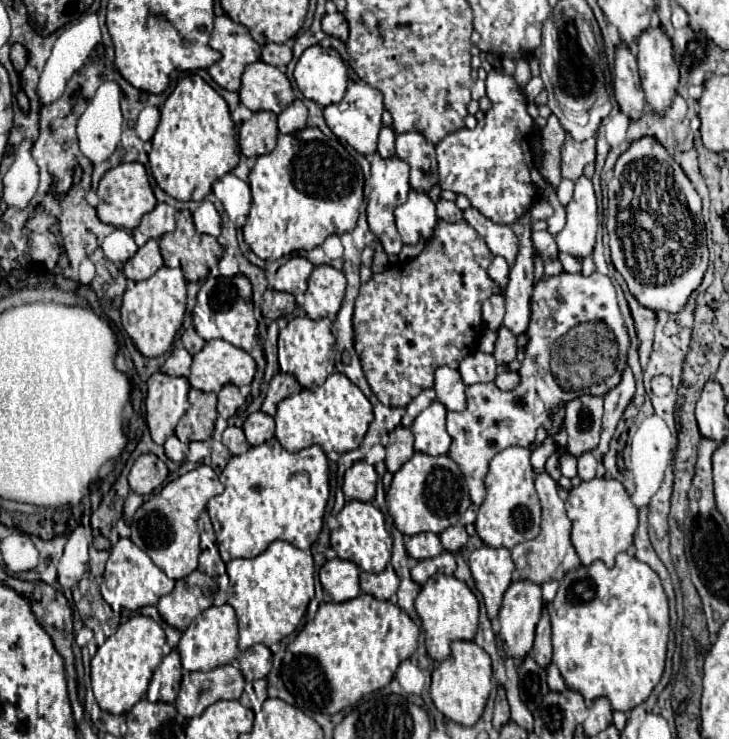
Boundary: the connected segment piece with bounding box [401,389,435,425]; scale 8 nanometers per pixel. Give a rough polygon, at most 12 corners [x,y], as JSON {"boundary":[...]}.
{"boundary":[[435,389],[423,391],[407,405],[401,423],[411,425],[435,399]]}

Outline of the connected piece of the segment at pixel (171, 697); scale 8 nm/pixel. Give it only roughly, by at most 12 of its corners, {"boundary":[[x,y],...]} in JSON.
{"boundary":[[177,649],[163,657],[147,699],[175,703],[182,665]]}

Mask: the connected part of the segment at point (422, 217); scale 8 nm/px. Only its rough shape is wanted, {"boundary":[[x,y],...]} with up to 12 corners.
{"boundary":[[409,191],[395,207],[403,243],[429,239],[437,223],[429,195]]}

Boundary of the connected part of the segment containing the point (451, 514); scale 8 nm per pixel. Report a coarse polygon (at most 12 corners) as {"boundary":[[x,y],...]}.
{"boundary":[[447,455],[393,475],[387,509],[403,535],[441,533],[471,505]]}

